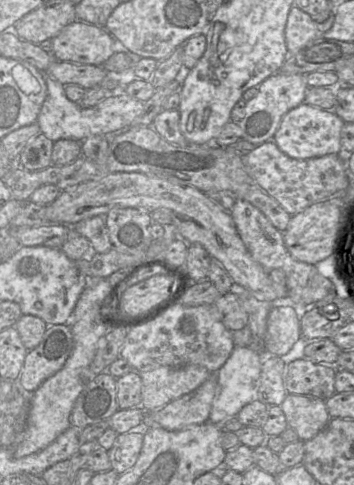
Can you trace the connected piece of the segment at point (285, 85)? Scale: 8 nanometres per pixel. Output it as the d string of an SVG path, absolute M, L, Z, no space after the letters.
M277 72L258 86L258 94L246 104L245 115L238 122L241 139L254 145L262 144L273 138L283 116L291 109L304 102L308 85L306 75L283 74Z

